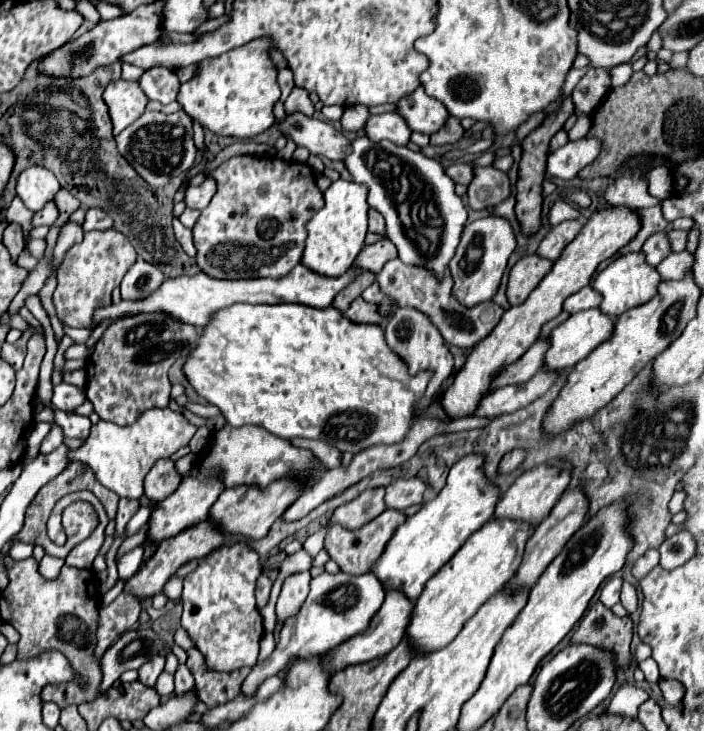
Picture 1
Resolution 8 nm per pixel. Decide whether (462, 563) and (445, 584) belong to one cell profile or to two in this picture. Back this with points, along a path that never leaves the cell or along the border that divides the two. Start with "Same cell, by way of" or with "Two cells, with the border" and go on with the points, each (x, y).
Same cell, by way of (452, 575)

